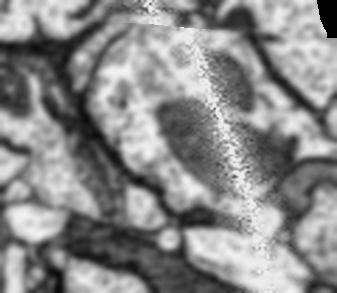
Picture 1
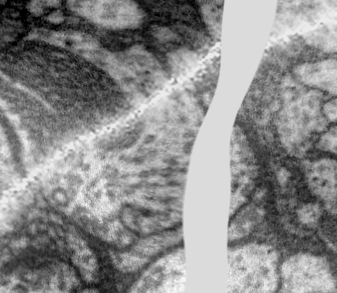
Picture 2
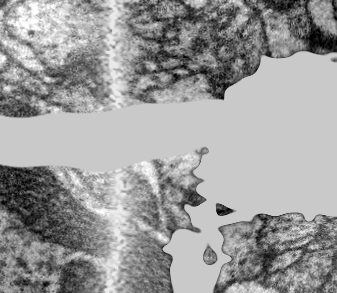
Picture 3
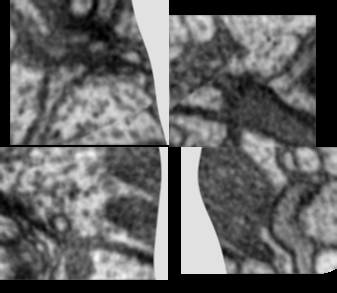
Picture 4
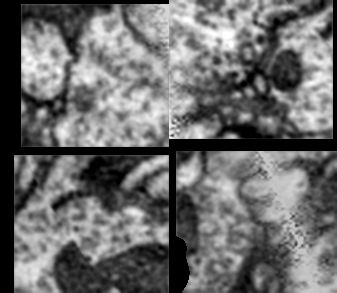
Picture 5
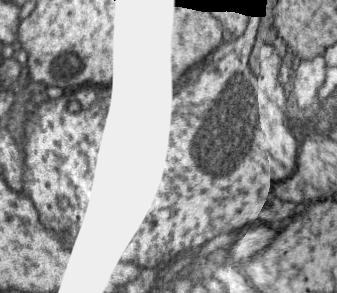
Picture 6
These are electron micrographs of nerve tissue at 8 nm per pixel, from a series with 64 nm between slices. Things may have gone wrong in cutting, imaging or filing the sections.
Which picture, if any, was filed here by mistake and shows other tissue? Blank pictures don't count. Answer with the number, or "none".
3

